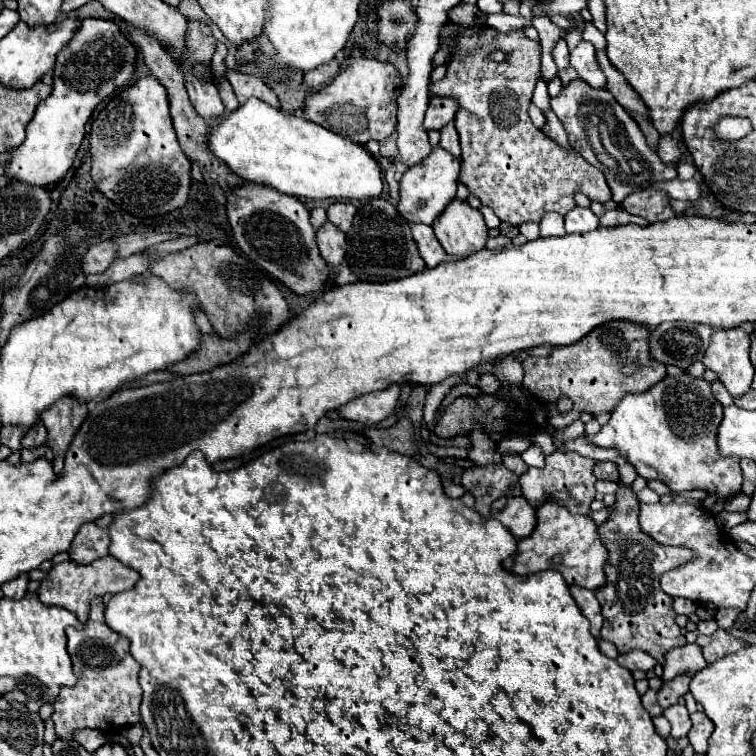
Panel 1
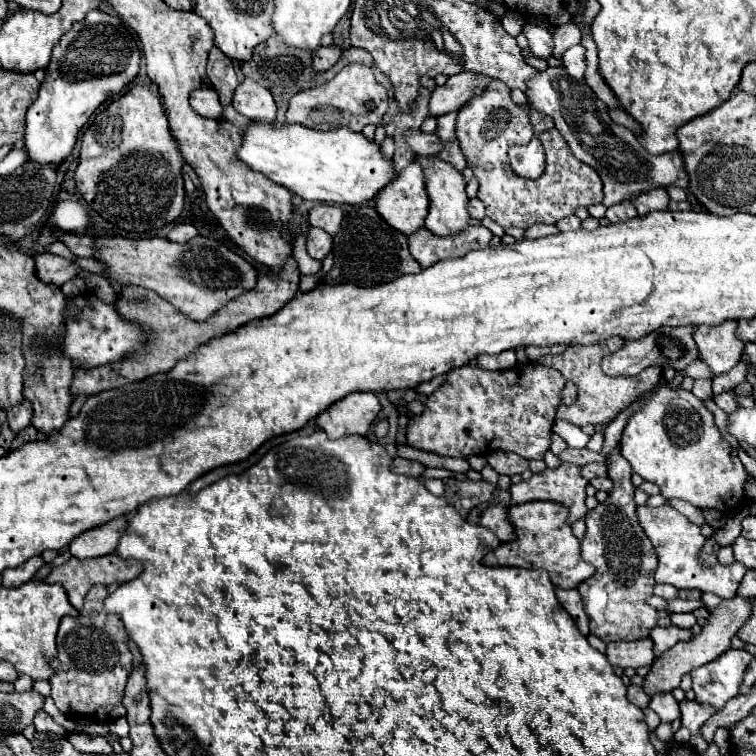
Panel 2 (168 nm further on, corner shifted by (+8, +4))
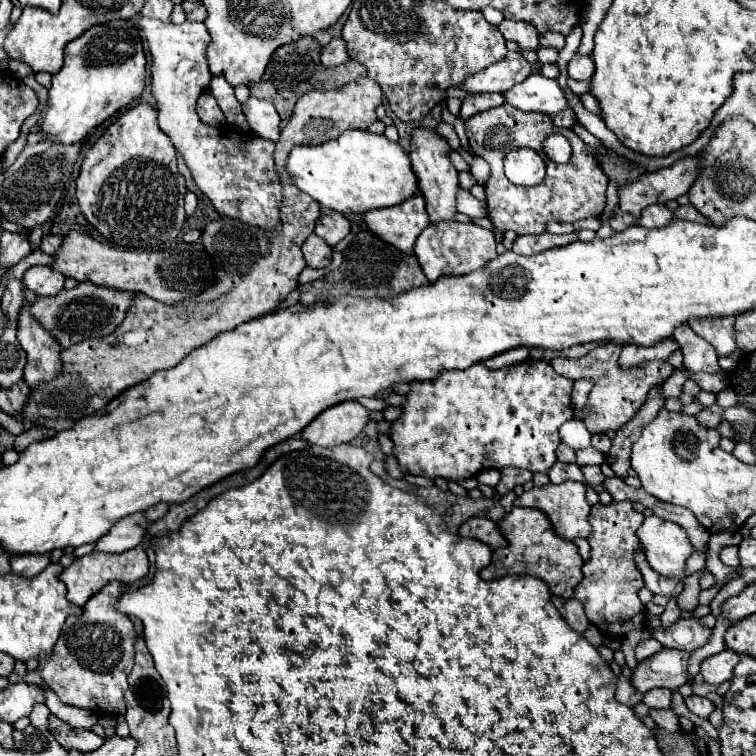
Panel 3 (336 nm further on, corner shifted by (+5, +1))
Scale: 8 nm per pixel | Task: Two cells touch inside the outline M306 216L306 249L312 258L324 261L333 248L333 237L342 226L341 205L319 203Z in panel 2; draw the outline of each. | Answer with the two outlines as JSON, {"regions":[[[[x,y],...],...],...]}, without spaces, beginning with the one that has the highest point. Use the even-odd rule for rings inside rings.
{"regions":[[[[319,203],[306,216],[307,226],[321,228],[334,237],[342,226],[344,213],[341,205]]],[[[307,226],[306,228],[306,249],[312,258],[324,261],[333,248],[333,237],[321,228]]]]}

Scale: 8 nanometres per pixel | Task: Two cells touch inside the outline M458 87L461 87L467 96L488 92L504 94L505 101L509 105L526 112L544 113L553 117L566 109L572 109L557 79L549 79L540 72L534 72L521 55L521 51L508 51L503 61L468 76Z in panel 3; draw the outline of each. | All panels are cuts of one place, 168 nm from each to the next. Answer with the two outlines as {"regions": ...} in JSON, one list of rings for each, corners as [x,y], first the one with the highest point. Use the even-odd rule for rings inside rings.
{"regions":[[[[508,51],[503,61],[468,76],[458,87],[467,96],[488,92],[505,94],[513,85],[525,81],[532,72],[533,68],[521,51]]],[[[534,71],[522,83],[513,85],[504,98],[509,105],[521,111],[544,113],[552,117],[572,109],[557,79],[549,79]]]]}

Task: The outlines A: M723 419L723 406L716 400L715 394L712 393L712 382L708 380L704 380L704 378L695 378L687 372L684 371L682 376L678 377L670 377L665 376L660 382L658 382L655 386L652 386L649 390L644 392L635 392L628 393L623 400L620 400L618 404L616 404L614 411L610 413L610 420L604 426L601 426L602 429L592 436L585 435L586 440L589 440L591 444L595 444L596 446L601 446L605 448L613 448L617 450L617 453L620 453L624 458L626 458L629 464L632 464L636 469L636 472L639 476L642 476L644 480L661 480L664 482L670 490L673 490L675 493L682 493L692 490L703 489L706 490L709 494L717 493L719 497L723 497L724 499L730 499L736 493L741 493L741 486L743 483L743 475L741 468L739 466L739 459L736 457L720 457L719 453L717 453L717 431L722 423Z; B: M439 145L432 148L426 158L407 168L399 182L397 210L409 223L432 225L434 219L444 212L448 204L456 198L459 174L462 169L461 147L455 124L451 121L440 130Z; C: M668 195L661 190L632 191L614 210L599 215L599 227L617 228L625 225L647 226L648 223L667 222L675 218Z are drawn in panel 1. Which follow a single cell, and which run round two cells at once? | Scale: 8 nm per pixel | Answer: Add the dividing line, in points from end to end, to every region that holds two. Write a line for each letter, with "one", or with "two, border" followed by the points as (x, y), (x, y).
A: one
B: two, border (439, 144), (455, 156), (460, 157)
C: two, border (620, 206), (630, 213), (640, 215), (648, 222)

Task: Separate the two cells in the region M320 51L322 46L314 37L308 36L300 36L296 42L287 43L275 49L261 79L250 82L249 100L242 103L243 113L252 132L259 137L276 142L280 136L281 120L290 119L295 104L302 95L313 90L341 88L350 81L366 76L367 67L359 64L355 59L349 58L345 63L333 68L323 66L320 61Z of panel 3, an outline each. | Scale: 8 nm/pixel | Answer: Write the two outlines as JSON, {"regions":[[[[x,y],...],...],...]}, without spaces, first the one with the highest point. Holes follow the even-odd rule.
{"regions":[[[[300,36],[296,42],[281,45],[271,55],[261,79],[250,82],[248,87],[251,96],[271,101],[281,120],[285,121],[285,119],[290,119],[297,100],[305,93],[313,90],[341,88],[350,81],[366,76],[367,67],[359,64],[355,59],[349,58],[345,63],[333,68],[323,66],[320,61],[320,51],[322,51],[322,46],[314,37],[308,36]]],[[[250,96],[242,103],[242,110],[252,132],[270,141],[279,139],[282,121],[271,101]]]]}

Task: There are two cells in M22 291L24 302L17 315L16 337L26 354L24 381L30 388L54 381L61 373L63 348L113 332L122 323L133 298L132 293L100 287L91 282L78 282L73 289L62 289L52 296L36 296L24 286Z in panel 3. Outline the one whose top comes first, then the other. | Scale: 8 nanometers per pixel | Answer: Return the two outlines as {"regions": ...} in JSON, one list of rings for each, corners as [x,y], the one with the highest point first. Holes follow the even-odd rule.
{"regions":[[[[78,282],[73,289],[62,289],[57,295],[38,296],[31,307],[31,314],[67,349],[83,340],[105,337],[113,332],[126,316],[132,298],[132,293],[100,287],[91,282]]],[[[24,286],[22,291],[24,293],[24,302],[23,306],[20,306],[17,315],[16,337],[21,344],[23,352],[26,354],[24,381],[26,381],[30,388],[37,388],[39,384],[54,381],[57,375],[61,373],[61,351],[63,351],[63,347],[55,340],[54,335],[47,331],[43,325],[39,324],[39,321],[31,314],[31,307],[37,301],[38,296]]]]}

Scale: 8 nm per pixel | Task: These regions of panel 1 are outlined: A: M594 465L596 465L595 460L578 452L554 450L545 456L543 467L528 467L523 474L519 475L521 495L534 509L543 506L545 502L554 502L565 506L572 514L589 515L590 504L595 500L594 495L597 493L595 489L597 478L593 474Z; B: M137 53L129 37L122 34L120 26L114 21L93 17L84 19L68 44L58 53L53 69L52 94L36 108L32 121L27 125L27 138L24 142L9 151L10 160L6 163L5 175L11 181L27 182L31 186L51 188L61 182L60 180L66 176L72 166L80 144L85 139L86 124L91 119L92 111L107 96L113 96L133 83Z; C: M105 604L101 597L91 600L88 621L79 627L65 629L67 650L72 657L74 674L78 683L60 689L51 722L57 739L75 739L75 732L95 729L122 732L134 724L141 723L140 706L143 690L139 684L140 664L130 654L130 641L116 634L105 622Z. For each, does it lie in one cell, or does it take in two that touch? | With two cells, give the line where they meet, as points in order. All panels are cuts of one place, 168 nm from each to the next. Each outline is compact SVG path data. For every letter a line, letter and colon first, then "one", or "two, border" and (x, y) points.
A: one
B: one
C: one

